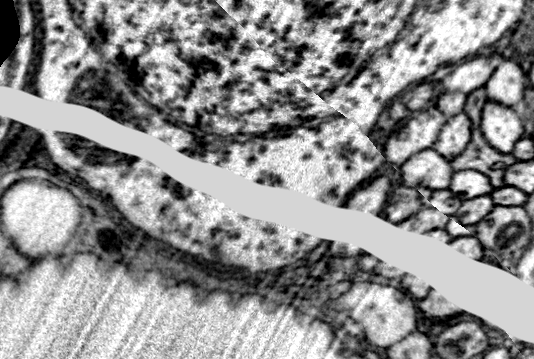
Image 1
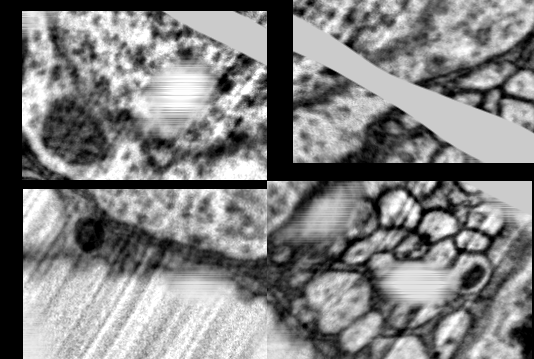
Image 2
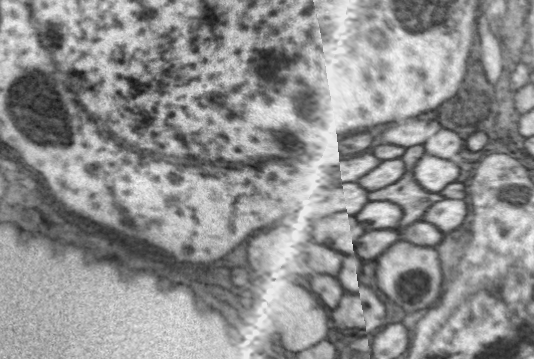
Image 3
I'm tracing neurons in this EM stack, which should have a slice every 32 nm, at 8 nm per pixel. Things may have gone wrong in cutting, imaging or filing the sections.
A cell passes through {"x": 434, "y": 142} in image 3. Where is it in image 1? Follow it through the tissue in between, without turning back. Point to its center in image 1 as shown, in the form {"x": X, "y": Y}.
{"x": 509, "y": 85}

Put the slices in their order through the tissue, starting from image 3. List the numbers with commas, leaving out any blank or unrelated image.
3, 1, 2

